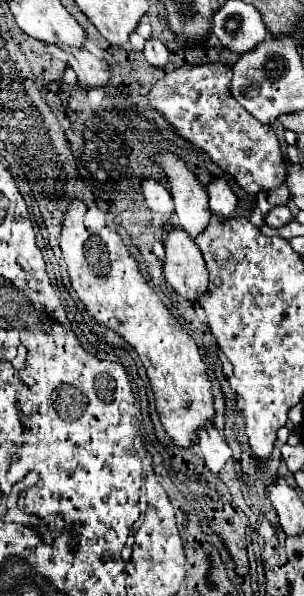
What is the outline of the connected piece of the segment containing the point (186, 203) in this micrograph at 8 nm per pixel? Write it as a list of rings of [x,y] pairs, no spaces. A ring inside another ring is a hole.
[[[164,150],[154,154],[154,162],[158,162],[168,176],[168,186],[176,204],[180,228],[190,238],[198,238],[210,222],[208,194],[204,192],[192,170],[178,156]]]

